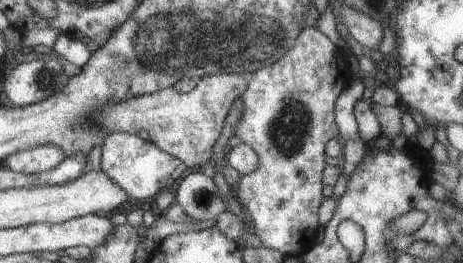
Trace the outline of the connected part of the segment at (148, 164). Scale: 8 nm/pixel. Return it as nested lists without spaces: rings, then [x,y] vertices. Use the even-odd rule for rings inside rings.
[[[111,133],[103,140],[101,149],[101,171],[115,180],[131,200],[149,200],[166,189],[174,189],[189,171],[181,160],[136,135]]]

